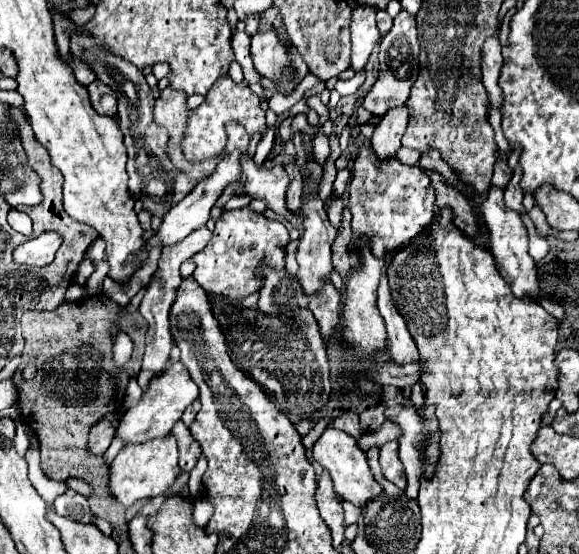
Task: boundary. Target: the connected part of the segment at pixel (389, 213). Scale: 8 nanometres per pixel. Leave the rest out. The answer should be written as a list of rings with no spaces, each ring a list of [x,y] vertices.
[[[361,147],[351,173],[353,173],[353,177],[349,183],[349,203],[347,203],[349,211],[353,215],[351,239],[355,239],[359,235],[367,235],[371,239],[371,249],[373,249],[375,257],[383,257],[385,251],[401,245],[403,241],[413,239],[417,233],[421,233],[421,229],[425,229],[433,221],[433,217],[435,217],[435,191],[433,191],[431,181],[423,169],[415,169],[415,165],[403,165],[397,159],[389,159],[381,167],[377,167],[373,161],[373,151],[369,147]]]

